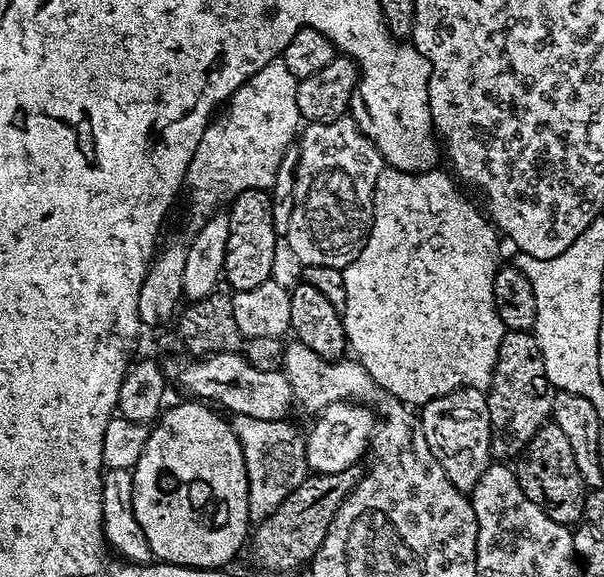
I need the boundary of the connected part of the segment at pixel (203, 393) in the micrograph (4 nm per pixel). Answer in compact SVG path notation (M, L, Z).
M215 352L200 358L184 359L165 362L163 371L172 383L174 380L183 391L190 392L193 395L190 397L198 401L212 402L218 409L233 416L264 420L286 419L290 415L289 407L294 407L293 391L284 371L257 370L245 360L241 352Z

